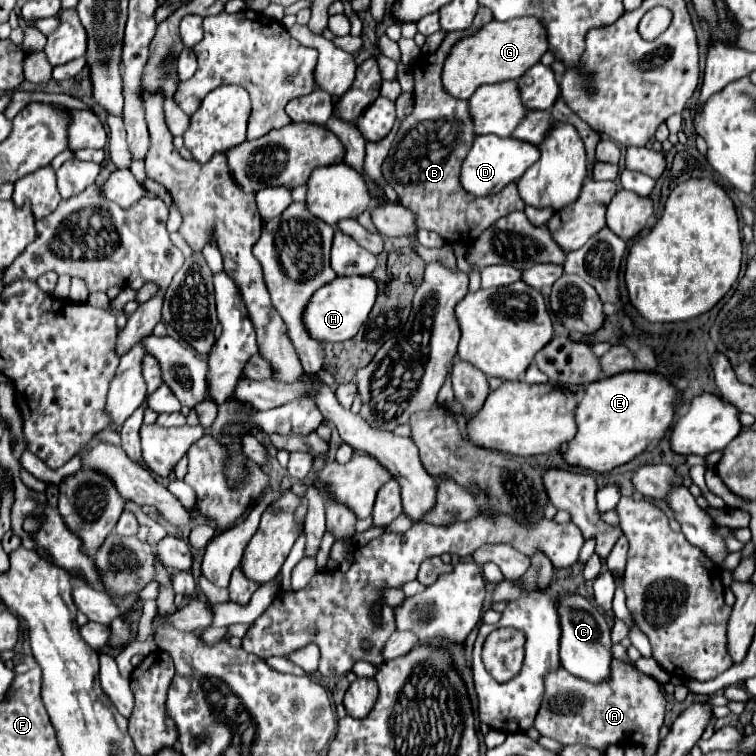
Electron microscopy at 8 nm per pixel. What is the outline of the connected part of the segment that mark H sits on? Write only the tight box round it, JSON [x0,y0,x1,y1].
[302,275,378,343]

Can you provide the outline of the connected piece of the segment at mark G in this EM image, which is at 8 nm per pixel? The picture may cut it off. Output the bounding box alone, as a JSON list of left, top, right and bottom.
[442,17,548,99]

